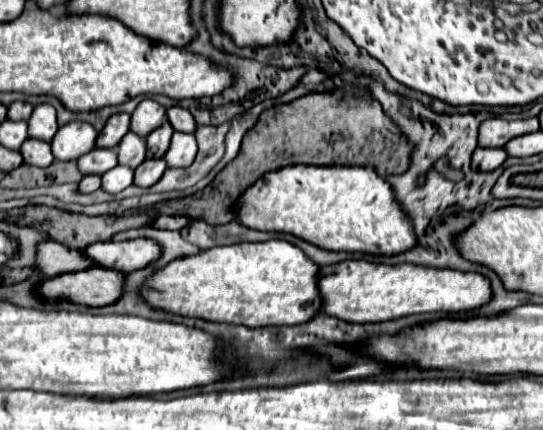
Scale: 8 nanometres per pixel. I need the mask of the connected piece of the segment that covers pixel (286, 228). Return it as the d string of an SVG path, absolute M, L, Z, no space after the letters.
M287 166L259 178L233 208L243 226L293 234L331 252L393 256L415 246L411 220L397 206L391 186L373 168Z

